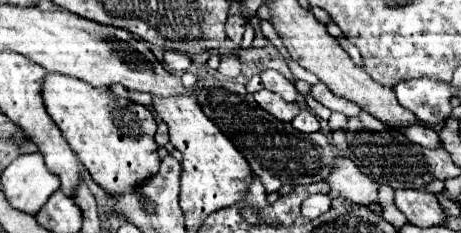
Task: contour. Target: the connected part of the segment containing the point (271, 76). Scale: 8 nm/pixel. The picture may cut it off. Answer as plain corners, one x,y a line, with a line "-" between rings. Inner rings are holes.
264,70
260,76
262,76
264,88
280,94
286,102
296,102
296,96
298,96
296,86
290,80
286,80
280,72
276,72
276,70

